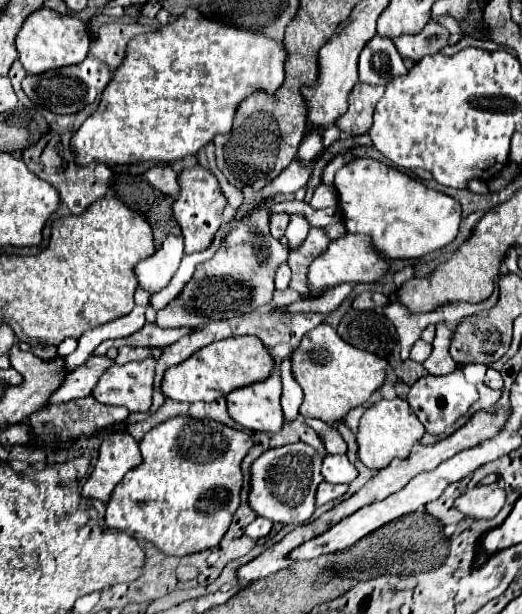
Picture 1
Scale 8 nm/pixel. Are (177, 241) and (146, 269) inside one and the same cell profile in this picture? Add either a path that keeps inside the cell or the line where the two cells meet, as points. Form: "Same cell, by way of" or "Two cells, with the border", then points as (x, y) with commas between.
Same cell, by way of (165, 259)

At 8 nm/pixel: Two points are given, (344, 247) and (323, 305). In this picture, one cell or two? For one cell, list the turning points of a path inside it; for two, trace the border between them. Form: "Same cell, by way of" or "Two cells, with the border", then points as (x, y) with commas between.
Two cells, with the border (326, 289), (331, 289), (335, 286), (344, 283), (349, 283), (354, 287)

